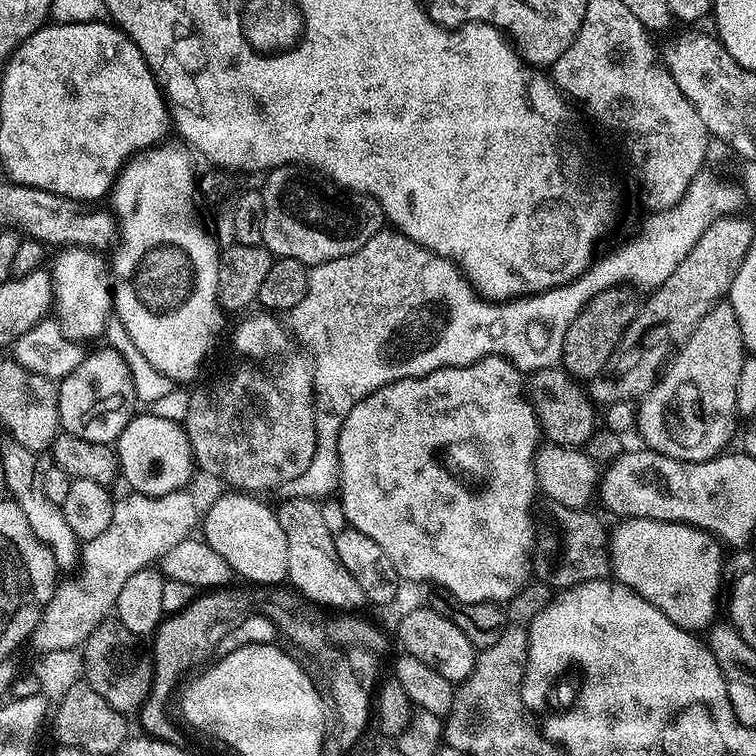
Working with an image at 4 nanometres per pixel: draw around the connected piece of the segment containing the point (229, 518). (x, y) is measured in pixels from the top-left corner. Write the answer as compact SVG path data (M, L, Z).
M228 494L232 496L220 496L208 508L208 513L203 513L202 539L213 547L229 563L233 573L237 577L245 576L245 581L253 585L280 586L288 578L288 547L286 546L286 534L278 522L275 511L263 504L263 499L252 494Z

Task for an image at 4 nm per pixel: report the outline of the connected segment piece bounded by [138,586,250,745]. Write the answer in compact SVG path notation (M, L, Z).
M221 587L197 595L196 599L189 602L182 610L165 615L151 637L152 688L148 691L144 704L138 709L138 717L140 716L140 724L144 727L141 729L153 740L165 740L178 745L185 743L183 734L172 725L172 720L168 717L168 699L171 698L180 675L190 671L195 666L196 660L204 660L208 655L211 657L216 651L218 642L222 642L222 638L226 638L226 634L230 634L234 626L241 624L250 615L243 587L234 587Z

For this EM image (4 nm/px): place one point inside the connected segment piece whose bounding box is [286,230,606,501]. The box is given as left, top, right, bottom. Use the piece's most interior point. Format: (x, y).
(393, 310)

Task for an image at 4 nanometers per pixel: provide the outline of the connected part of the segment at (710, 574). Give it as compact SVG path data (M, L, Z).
M624 518L610 532L608 559L610 572L619 583L637 592L653 604L670 622L693 634L703 633L717 619L716 607L721 607L720 587L724 584L724 552L721 541L712 533L693 524L668 524L665 520L634 520Z

